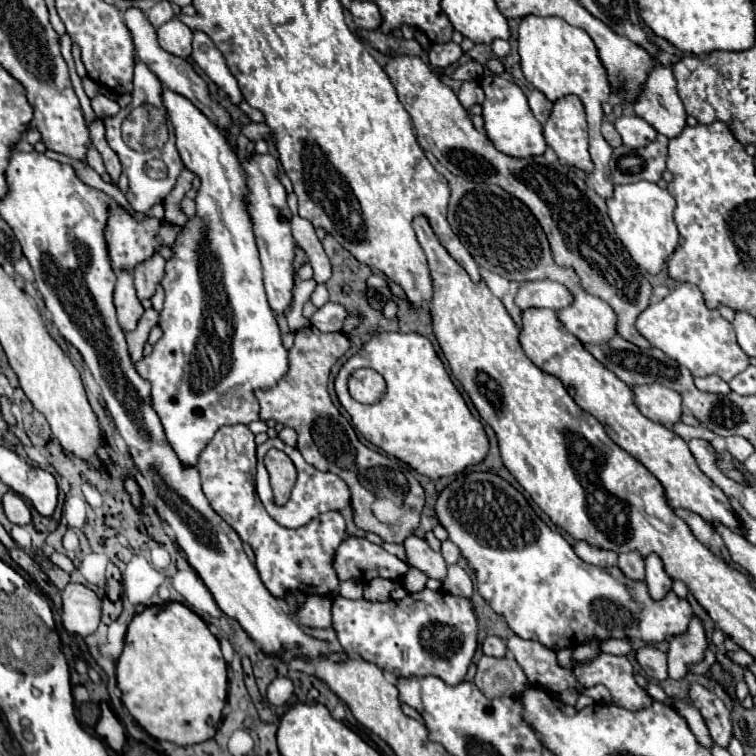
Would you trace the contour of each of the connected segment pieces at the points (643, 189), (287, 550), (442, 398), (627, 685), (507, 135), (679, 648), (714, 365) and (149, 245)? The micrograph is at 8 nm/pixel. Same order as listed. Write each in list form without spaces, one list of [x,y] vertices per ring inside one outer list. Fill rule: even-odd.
[[[638,181],[628,185],[616,185],[610,199],[606,199],[608,217],[614,223],[616,235],[630,253],[630,257],[650,275],[658,275],[666,267],[666,259],[674,253],[680,241],[678,227],[674,223],[674,197],[668,189],[650,181]]]
[[[246,425],[220,427],[198,457],[198,471],[212,509],[254,549],[262,583],[274,597],[284,597],[288,591],[300,591],[304,595],[330,595],[338,591],[340,581],[334,571],[334,551],[346,537],[344,517],[338,511],[330,511],[298,529],[278,525],[254,491],[256,443],[254,433]]]
[[[418,333],[374,335],[340,369],[336,377],[336,393],[354,425],[368,441],[430,479],[460,473],[466,467],[484,461],[490,451],[484,425],[470,413],[444,363],[434,353],[432,343]],[[360,367],[372,367],[386,379],[388,391],[380,403],[362,405],[350,399],[348,377]]]
[[[560,649],[558,651],[558,661],[560,665],[564,667],[570,667],[574,671],[574,675],[580,679],[582,685],[586,687],[592,687],[596,683],[602,683],[608,687],[610,695],[612,695],[612,701],[628,711],[640,711],[640,709],[646,709],[654,703],[654,699],[636,683],[634,679],[634,669],[632,669],[632,663],[628,661],[628,657],[616,657],[616,655],[606,655],[606,653],[600,653],[592,663],[586,663],[586,665],[580,665],[580,663],[574,663],[572,661],[572,649]]]
[[[486,75],[480,81],[480,85],[486,93],[486,99],[482,103],[482,107],[484,107],[482,117],[484,117],[484,123],[486,123],[486,135],[496,145],[496,149],[506,153],[506,155],[520,157],[520,159],[544,155],[548,145],[546,145],[546,139],[542,135],[542,125],[532,115],[524,91],[516,83],[504,79],[500,75]]]
[[[692,617],[686,635],[678,635],[670,641],[668,649],[668,675],[672,679],[684,679],[690,667],[698,665],[704,659],[709,647],[706,631],[700,617]]]
[[[680,283],[670,291],[668,297],[648,305],[640,313],[636,329],[670,359],[688,367],[694,377],[718,375],[724,381],[730,381],[750,365],[748,355],[742,351],[742,347],[738,347],[732,323],[726,321],[716,309],[706,307],[702,291],[698,291],[698,287],[692,283]]]
[[[120,205],[110,207],[108,213],[110,215],[104,227],[104,239],[108,247],[110,265],[114,271],[132,271],[138,263],[144,263],[146,259],[150,259],[150,255],[156,255],[162,247],[174,247],[178,235],[182,233],[180,225],[172,225],[172,223],[164,225],[162,219],[154,219],[146,215],[138,217],[138,215],[128,213]]]

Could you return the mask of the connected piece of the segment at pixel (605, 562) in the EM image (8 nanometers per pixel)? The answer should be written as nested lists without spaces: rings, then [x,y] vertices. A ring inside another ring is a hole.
[[[574,541],[574,551],[582,561],[592,563],[596,567],[612,567],[612,565],[618,563],[618,553],[594,547],[586,541]]]

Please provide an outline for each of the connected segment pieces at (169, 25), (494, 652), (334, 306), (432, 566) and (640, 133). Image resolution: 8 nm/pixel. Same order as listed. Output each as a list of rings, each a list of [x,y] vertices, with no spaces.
[[[170,19],[162,27],[158,27],[156,33],[158,33],[158,43],[162,49],[166,49],[168,53],[182,57],[182,59],[190,57],[190,53],[192,53],[192,31],[188,25],[184,25],[178,19]]]
[[[486,637],[484,643],[482,643],[482,651],[484,655],[490,655],[490,657],[506,657],[506,643],[500,639],[500,637]]]
[[[326,303],[310,317],[310,323],[324,333],[334,333],[334,331],[342,331],[342,323],[346,315],[348,311],[344,307],[338,307],[338,303]]]
[[[410,535],[410,537],[406,537],[402,541],[402,547],[404,547],[408,563],[412,567],[420,569],[422,573],[426,573],[432,579],[440,579],[442,581],[446,577],[446,563],[444,563],[442,555],[432,551],[422,537]]]
[[[624,115],[624,117],[616,119],[614,125],[616,125],[618,133],[622,135],[624,145],[628,145],[628,147],[644,147],[646,143],[652,143],[658,135],[654,131],[654,127],[650,127],[650,123],[646,123],[638,115]]]

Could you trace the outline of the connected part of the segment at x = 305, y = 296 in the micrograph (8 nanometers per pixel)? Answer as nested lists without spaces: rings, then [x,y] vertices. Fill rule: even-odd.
[[[310,279],[310,281],[300,281],[300,283],[294,287],[294,301],[292,301],[292,305],[290,305],[290,309],[288,309],[288,315],[286,315],[292,333],[300,329],[300,325],[296,325],[296,313],[300,313],[302,305],[310,299],[310,295],[314,293],[314,289],[316,289],[316,281],[314,281],[314,279]]]

